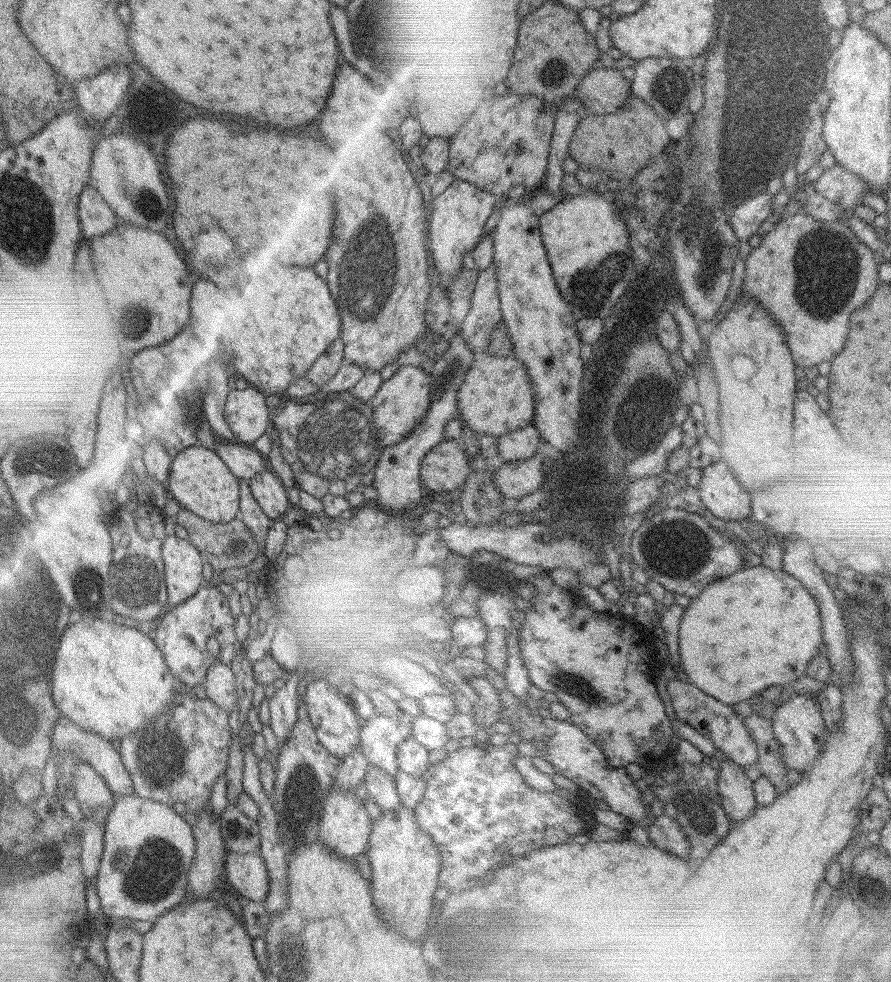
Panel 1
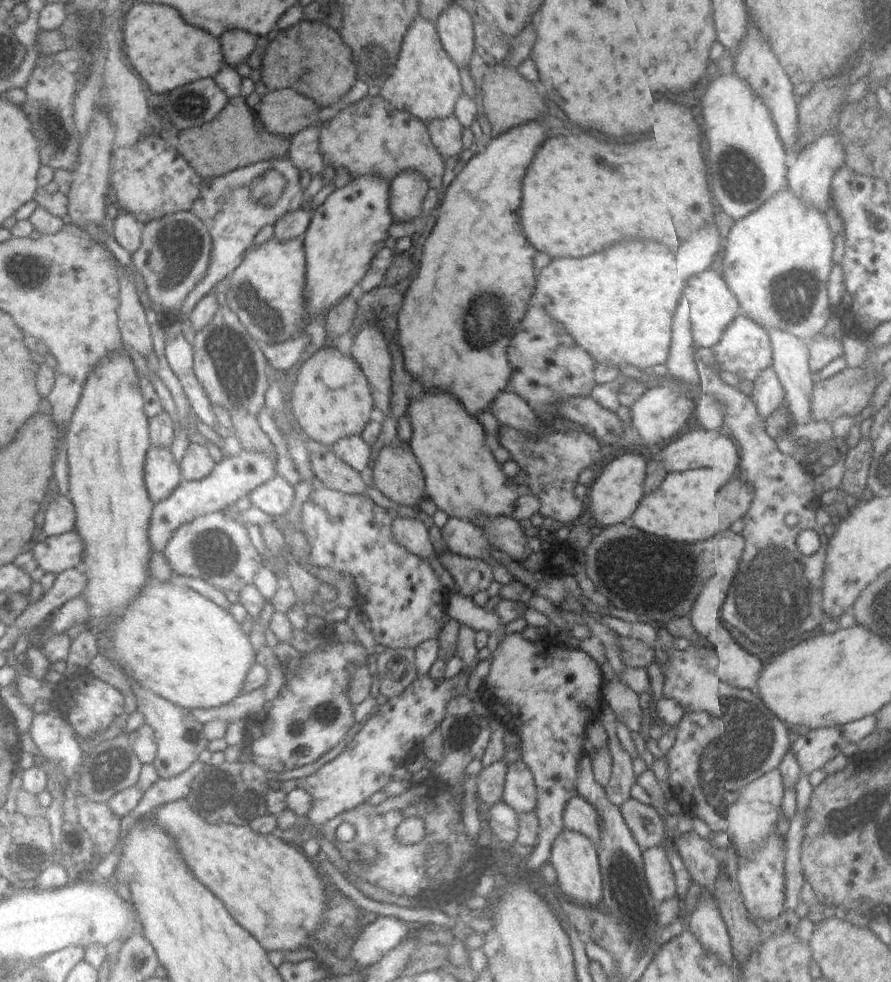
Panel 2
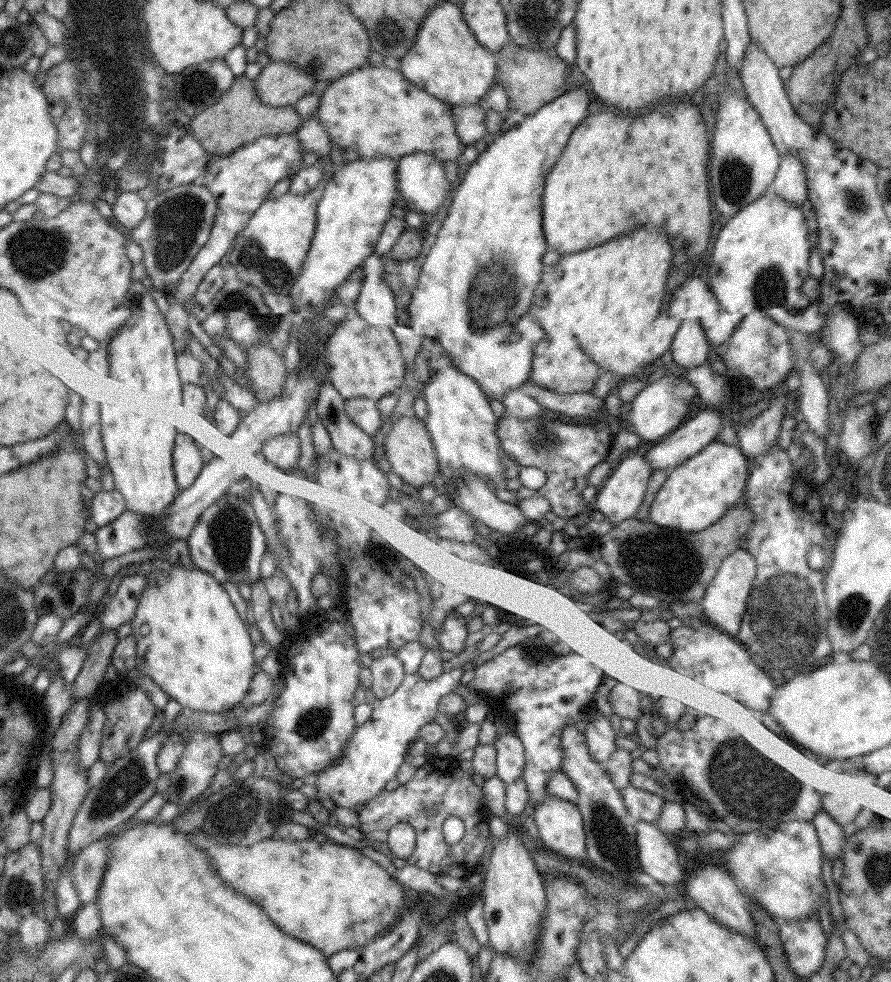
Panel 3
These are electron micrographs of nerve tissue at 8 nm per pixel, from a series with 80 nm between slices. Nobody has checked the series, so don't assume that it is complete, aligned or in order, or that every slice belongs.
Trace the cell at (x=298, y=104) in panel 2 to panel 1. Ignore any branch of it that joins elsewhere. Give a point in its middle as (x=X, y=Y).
(x=602, y=90)

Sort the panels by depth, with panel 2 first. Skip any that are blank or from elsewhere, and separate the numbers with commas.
2, 3, 1

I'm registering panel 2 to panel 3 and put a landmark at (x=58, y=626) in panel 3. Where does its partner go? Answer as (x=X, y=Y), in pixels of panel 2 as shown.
(x=1, y=634)

